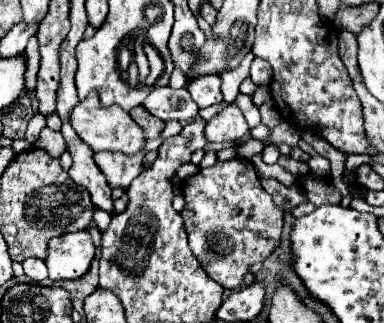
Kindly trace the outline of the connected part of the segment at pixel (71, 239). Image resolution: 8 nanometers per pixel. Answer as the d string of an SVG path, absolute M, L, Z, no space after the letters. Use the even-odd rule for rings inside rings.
M88 230L62 234L48 244L46 266L50 280L78 280L82 278L94 258L94 244Z

